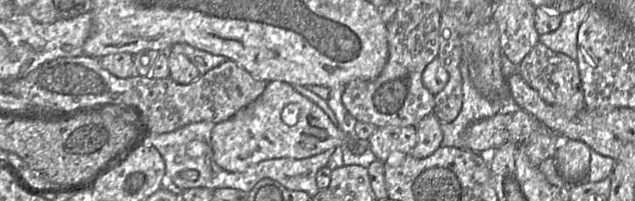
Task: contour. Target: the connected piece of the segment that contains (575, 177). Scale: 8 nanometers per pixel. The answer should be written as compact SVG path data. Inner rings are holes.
M565 139L558 145L555 165L568 184L586 181L590 166L590 147L582 141Z

